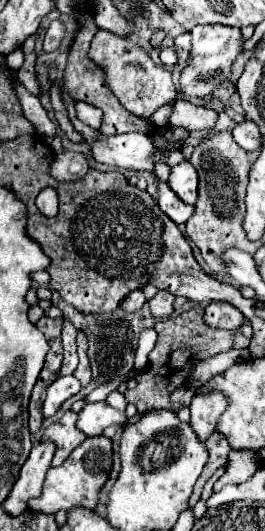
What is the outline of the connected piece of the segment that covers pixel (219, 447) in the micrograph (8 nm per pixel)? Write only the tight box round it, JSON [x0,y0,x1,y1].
[190,432,230,506]

